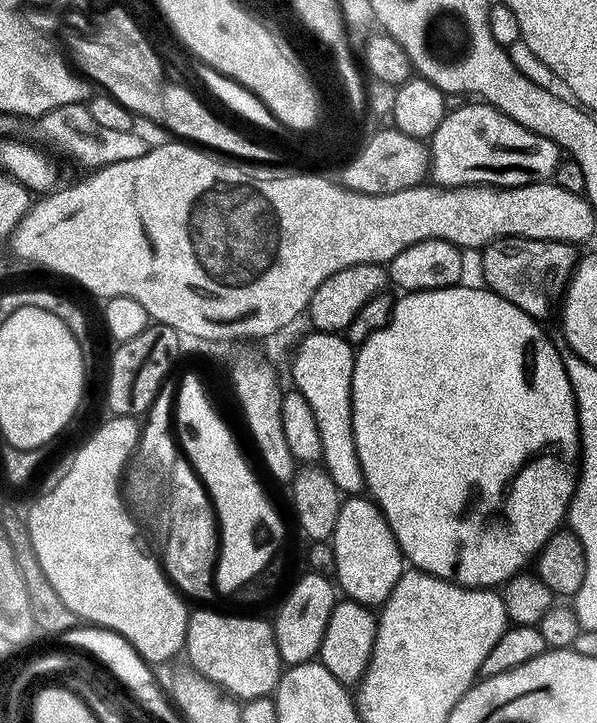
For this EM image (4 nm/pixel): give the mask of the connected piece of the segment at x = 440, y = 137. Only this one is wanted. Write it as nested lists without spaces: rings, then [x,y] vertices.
[[[464,102],[461,108],[454,107],[442,118],[441,125],[434,130],[430,137],[430,180],[431,183],[442,188],[461,188],[462,186],[474,186],[475,184],[487,184],[490,188],[513,188],[514,186],[526,186],[527,184],[543,184],[551,181],[556,175],[556,167],[559,166],[562,159],[562,149],[559,148],[553,140],[546,138],[542,134],[534,134],[534,130],[526,130],[526,126],[522,126],[518,122],[514,122],[514,118],[510,118],[506,114],[499,112],[493,104],[485,104],[483,102]]]

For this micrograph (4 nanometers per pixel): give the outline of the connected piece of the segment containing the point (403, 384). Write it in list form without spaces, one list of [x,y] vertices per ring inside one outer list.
[[[455,286],[451,288],[426,289],[424,291],[409,291],[407,294],[401,295],[401,300],[399,297],[395,301],[394,319],[389,323],[388,327],[370,334],[370,338],[366,338],[364,343],[359,345],[356,352],[354,378],[352,379],[352,433],[354,434],[354,442],[358,450],[360,465],[364,471],[364,482],[367,491],[370,493],[371,499],[375,500],[377,506],[380,507],[380,513],[386,518],[386,522],[390,526],[390,530],[394,534],[401,552],[404,553],[405,561],[413,569],[429,572],[432,576],[437,576],[443,580],[451,580],[452,583],[460,584],[463,588],[495,589],[497,586],[503,586],[511,576],[516,576],[519,572],[525,571],[529,567],[528,563],[531,565],[537,559],[540,551],[546,546],[547,540],[556,532],[561,531],[568,515],[568,507],[572,501],[572,495],[576,489],[576,478],[580,466],[580,427],[578,426],[578,410],[574,402],[574,390],[570,386],[570,378],[566,374],[564,357],[561,349],[556,349],[552,345],[551,338],[540,329],[543,327],[533,316],[527,316],[522,310],[518,310],[518,306],[506,302],[506,298],[489,292],[487,287],[462,287]]]

